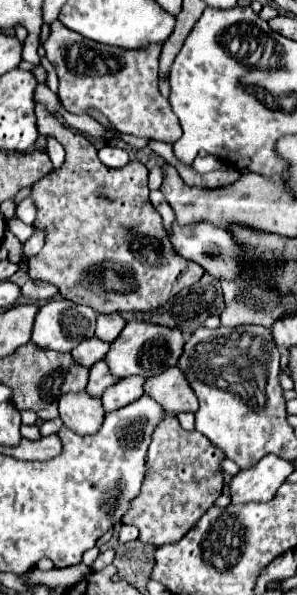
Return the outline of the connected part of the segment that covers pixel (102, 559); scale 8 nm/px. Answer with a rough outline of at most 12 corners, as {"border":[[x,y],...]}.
{"border":[[115,550],[101,552],[94,562],[92,569],[101,570],[111,564],[115,557]]}

